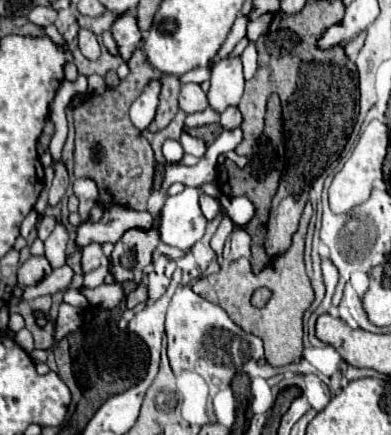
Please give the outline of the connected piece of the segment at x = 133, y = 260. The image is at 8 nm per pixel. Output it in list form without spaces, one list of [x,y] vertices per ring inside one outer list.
[[[156,224],[150,232],[130,230],[124,234],[122,240],[116,242],[114,252],[110,256],[110,274],[116,282],[134,282],[136,286],[142,282],[144,268],[152,260],[152,252],[160,242]]]

